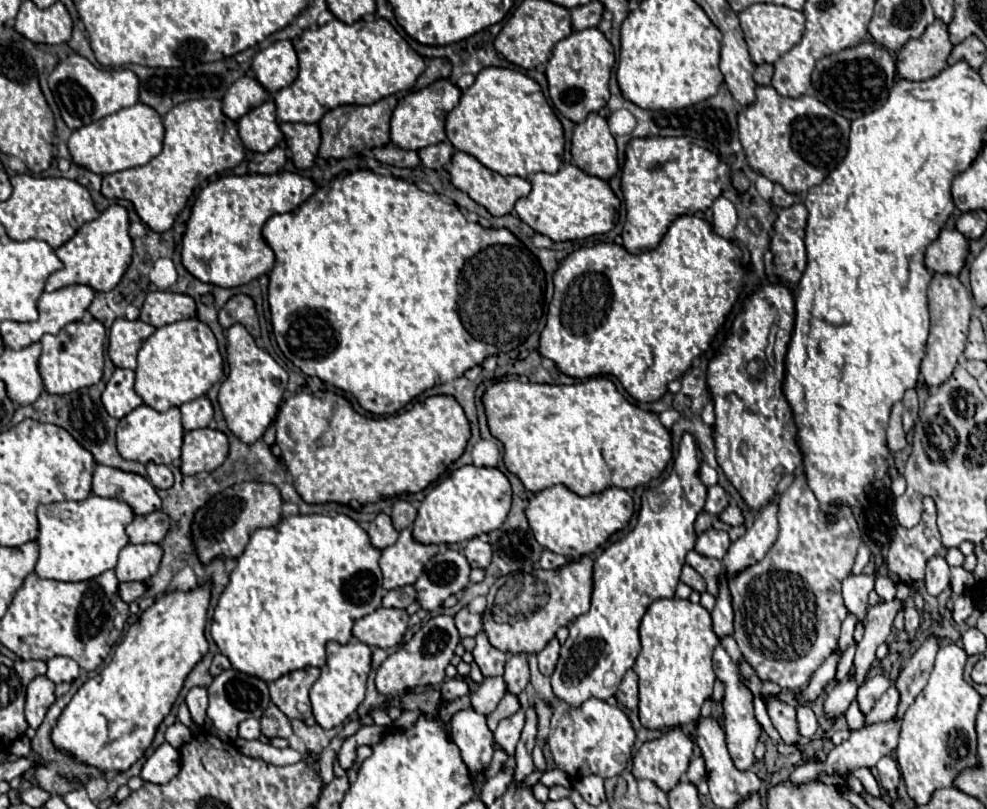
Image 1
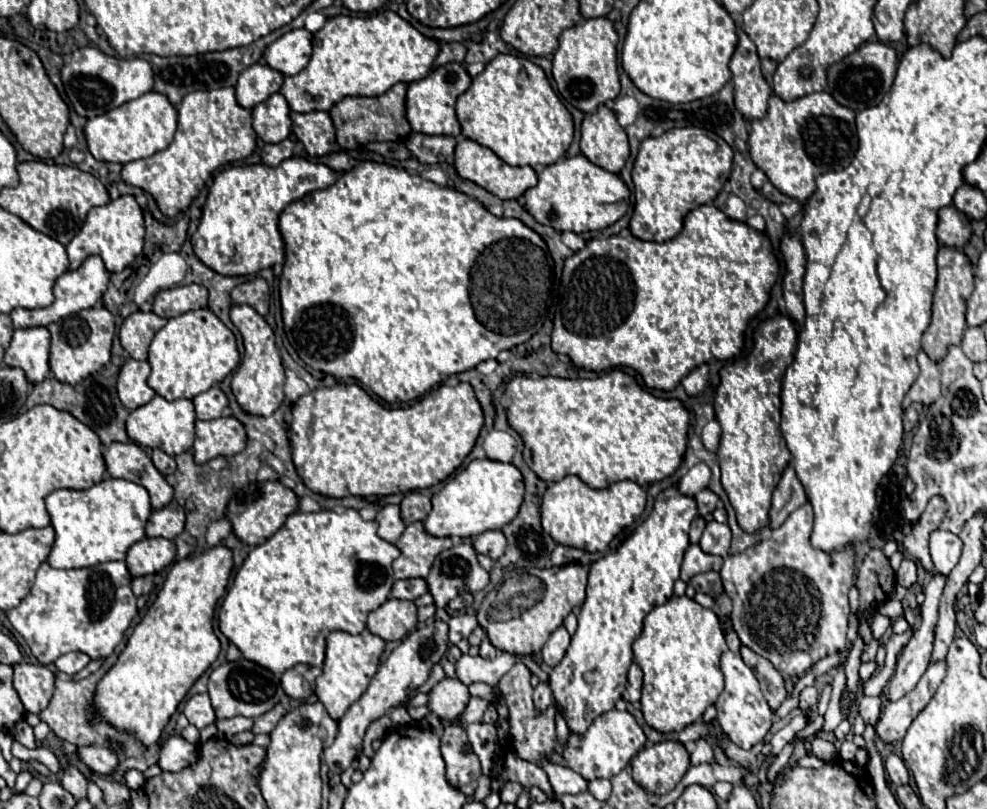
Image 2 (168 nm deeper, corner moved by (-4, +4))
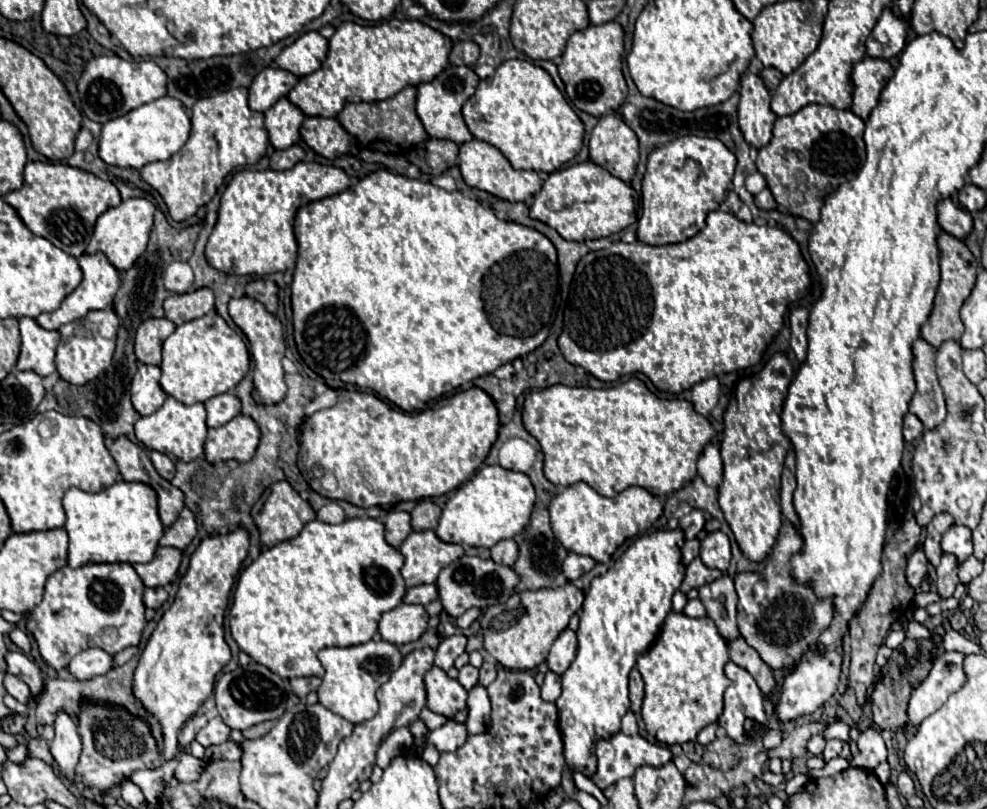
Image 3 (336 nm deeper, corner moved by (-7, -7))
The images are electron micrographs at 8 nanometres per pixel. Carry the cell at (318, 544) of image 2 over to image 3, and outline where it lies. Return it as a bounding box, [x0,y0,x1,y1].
[228,518,406,678]

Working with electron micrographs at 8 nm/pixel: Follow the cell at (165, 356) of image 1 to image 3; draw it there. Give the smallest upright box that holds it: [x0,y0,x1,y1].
[160,310,250,404]

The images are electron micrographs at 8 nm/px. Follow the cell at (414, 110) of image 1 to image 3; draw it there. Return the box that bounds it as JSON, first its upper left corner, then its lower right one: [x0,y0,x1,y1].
[416,66,478,144]

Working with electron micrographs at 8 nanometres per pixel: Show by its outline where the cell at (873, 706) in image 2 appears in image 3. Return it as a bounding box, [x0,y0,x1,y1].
[850,728,886,770]

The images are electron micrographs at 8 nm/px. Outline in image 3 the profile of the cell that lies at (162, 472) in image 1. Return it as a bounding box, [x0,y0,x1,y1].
[150,450,174,480]

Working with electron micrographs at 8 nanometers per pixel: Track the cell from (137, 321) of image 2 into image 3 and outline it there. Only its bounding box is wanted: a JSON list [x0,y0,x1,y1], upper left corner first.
[136,318,176,364]

